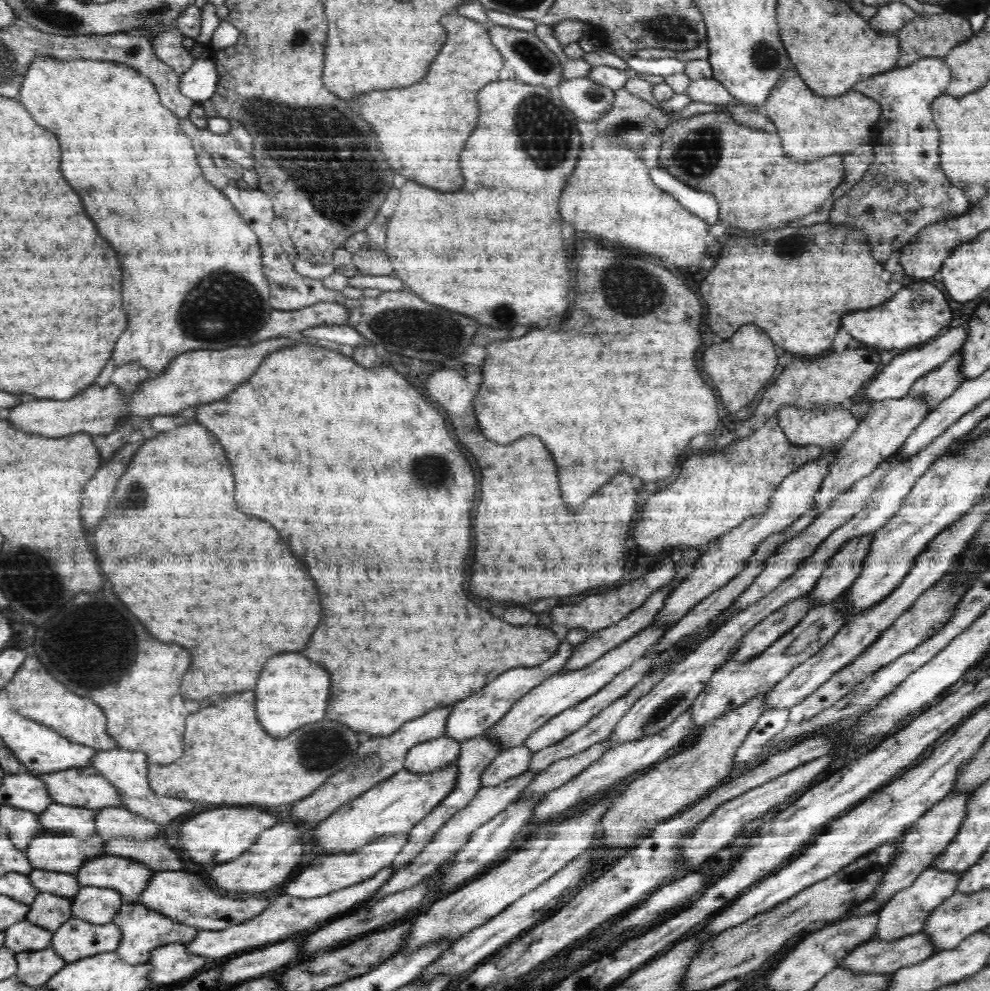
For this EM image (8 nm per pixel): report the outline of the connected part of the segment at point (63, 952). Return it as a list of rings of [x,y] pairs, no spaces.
[[[70,917],[53,932],[50,947],[67,963],[100,953],[112,952],[121,943],[121,929],[117,924],[92,924]]]

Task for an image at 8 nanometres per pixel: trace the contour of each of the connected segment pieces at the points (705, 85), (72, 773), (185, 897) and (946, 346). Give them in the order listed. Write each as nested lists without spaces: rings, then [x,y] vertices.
[[[699,78],[693,80],[688,85],[687,91],[691,102],[705,102],[706,104],[730,104],[730,105],[744,105],[752,111],[762,110],[762,106],[749,106],[749,104],[743,104],[741,100],[736,100],[726,90],[722,83],[718,82],[714,78]]]
[[[89,766],[36,776],[46,782],[50,798],[57,804],[97,811],[120,808],[125,803],[121,800],[120,789]]]
[[[167,870],[154,873],[154,878],[150,880],[150,886],[144,892],[141,892],[140,899],[136,899],[136,904],[145,904],[146,908],[153,909],[154,912],[160,912],[168,916],[170,920],[180,924],[193,925],[194,928],[219,931],[226,930],[234,924],[240,924],[246,920],[258,916],[264,912],[268,905],[266,898],[258,898],[260,894],[250,894],[250,898],[228,898],[200,880],[194,874],[186,874],[186,870]]]
[[[951,326],[947,328],[938,337],[931,339],[928,343],[922,346],[917,346],[912,349],[904,350],[900,354],[896,355],[876,380],[872,379],[870,384],[870,394],[878,401],[884,401],[886,398],[900,399],[907,396],[907,392],[913,387],[913,384],[917,382],[921,376],[928,374],[928,372],[938,368],[942,362],[946,362],[948,358],[954,356],[954,352],[957,352],[962,345],[966,343],[968,339],[968,327],[967,326]]]

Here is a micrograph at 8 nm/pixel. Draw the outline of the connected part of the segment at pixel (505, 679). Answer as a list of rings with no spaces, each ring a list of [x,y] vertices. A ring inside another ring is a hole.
[[[569,629],[567,639],[558,645],[558,650],[556,650],[554,656],[550,656],[546,662],[532,666],[532,668],[524,668],[523,666],[510,668],[510,670],[502,672],[500,676],[496,676],[482,690],[466,697],[462,702],[458,702],[457,706],[453,708],[453,711],[448,716],[448,724],[444,735],[458,741],[458,745],[462,745],[464,742],[474,738],[474,736],[478,736],[478,734],[482,734],[487,729],[491,729],[503,716],[506,716],[506,713],[517,700],[520,700],[533,688],[542,684],[542,681],[546,680],[549,676],[558,673],[566,664],[568,658],[570,658],[573,648],[582,644],[593,632],[594,630]]]

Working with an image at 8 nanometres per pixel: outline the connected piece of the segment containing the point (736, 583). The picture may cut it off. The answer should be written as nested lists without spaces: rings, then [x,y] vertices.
[[[813,506],[808,509],[796,522],[790,524],[786,528],[780,530],[780,532],[774,532],[774,534],[770,534],[770,536],[766,537],[766,540],[762,540],[760,544],[757,546],[756,552],[748,560],[746,560],[746,564],[742,566],[742,569],[736,576],[732,577],[728,580],[728,584],[724,584],[722,588],[718,588],[718,590],[712,591],[712,594],[708,594],[706,598],[703,598],[690,612],[681,618],[672,628],[668,629],[664,636],[656,643],[653,644],[644,654],[643,656],[649,656],[654,652],[664,652],[669,648],[674,647],[674,644],[680,642],[680,640],[684,640],[684,638],[688,638],[688,636],[692,636],[692,634],[697,634],[698,630],[702,628],[702,626],[706,626],[710,620],[719,616],[721,611],[727,609],[735,600],[742,594],[751,584],[754,582],[755,578],[764,570],[766,566],[766,559],[772,554],[778,551],[778,548],[782,544],[785,544],[791,538],[798,536],[800,532],[802,532],[807,526],[810,526],[810,523],[818,516],[817,512],[815,512],[815,508]]]

